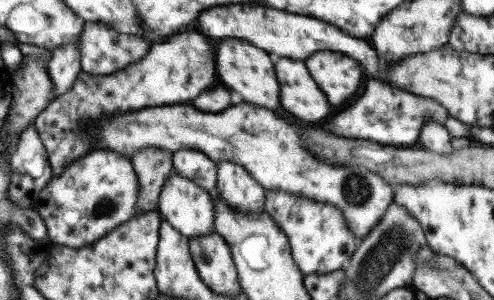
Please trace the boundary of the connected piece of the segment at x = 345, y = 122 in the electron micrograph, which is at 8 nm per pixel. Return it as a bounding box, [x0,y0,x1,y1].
[327,79,447,147]

